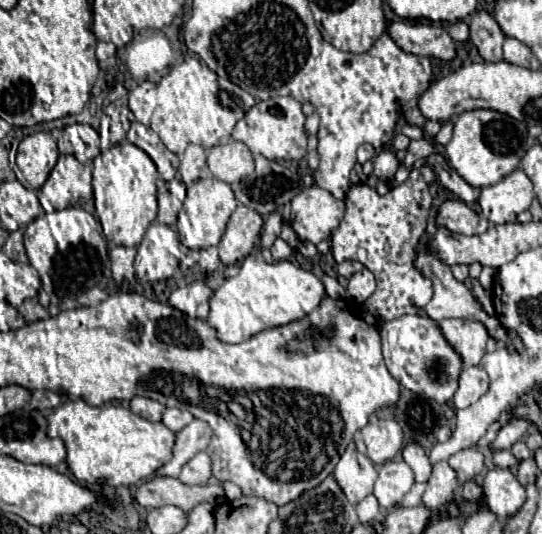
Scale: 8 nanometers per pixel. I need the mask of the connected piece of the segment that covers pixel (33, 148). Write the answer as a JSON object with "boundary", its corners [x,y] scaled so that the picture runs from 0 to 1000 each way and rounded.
{"boundary":[[[65,247],[57,255],[46,255],[35,270],[31,311],[50,337],[33,339],[54,356],[72,356],[105,307],[105,296],[109,281],[90,247]]]}

